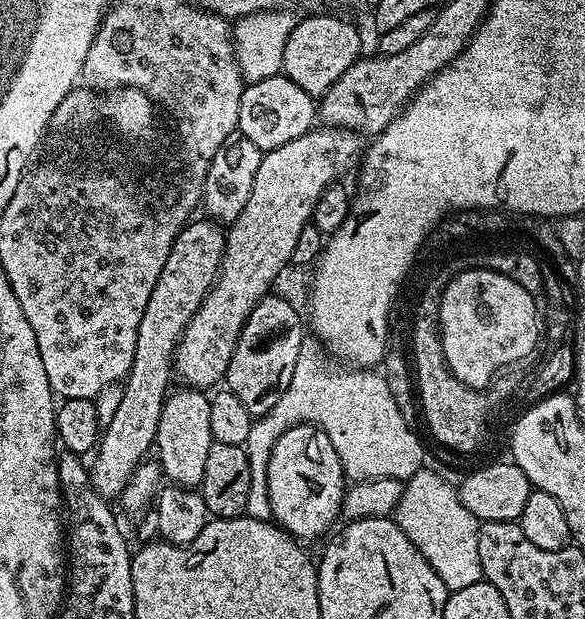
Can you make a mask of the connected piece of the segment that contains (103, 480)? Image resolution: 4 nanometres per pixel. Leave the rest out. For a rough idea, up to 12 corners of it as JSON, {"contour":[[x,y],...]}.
{"contour":[[191,219],[148,297],[120,406],[89,465],[121,497],[151,455],[174,351],[222,269],[226,232]]}

